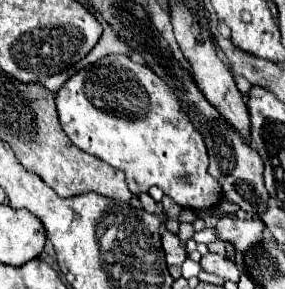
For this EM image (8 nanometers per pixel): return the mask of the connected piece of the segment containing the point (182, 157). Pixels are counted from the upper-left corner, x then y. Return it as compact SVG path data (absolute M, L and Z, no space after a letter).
M108 55L78 71L62 85L62 89L56 93L56 109L62 129L70 141L78 149L106 161L114 169L124 171L132 195L148 193L150 187L160 187L164 195L188 209L212 209L218 205L222 187L208 173L208 151L204 137L198 133L198 129L194 129L194 123L182 111L172 87L146 65L134 63L128 55Z

